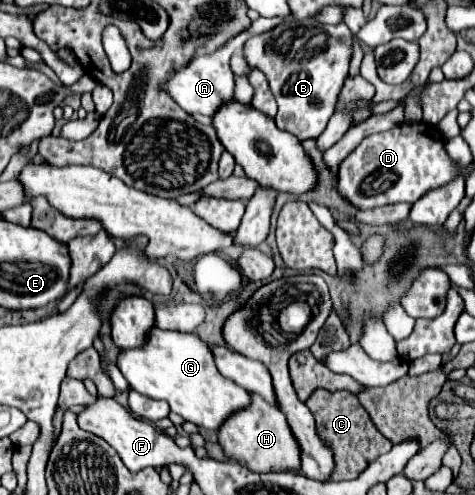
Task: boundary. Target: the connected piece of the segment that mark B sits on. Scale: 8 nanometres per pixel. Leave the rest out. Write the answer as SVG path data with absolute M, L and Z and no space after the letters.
M290 19L246 41L244 57L248 65L264 71L278 101L278 129L296 135L300 141L320 137L328 119L336 111L338 95L344 79L348 77L348 65L354 49L352 39L354 35L346 23L324 25L316 19Z

